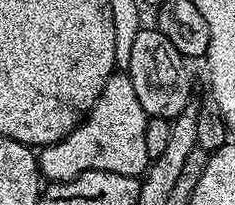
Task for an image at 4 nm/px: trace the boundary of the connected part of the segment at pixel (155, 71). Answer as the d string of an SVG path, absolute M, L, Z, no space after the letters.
M157 28L137 29L129 42L127 72L131 83L135 83L135 95L143 103L146 117L168 117L174 119L191 105L189 96L193 93L193 81L189 78L187 59L175 51L175 43L167 39Z

